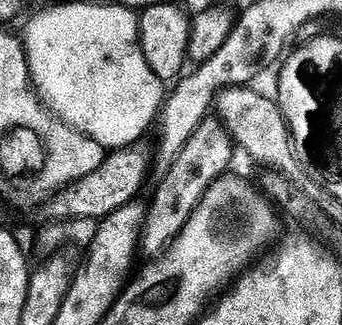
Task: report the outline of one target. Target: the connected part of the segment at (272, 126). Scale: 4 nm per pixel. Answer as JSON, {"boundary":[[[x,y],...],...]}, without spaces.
{"boundary":[[[230,86],[228,89],[221,91],[216,96],[215,111],[224,129],[230,134],[236,146],[243,150],[255,161],[267,165],[263,166],[274,169],[276,172],[293,175],[298,172],[299,164],[296,159],[295,151],[291,143],[291,134],[288,131],[287,121],[283,117],[279,104],[274,98],[267,98],[263,94],[248,86]]]}

